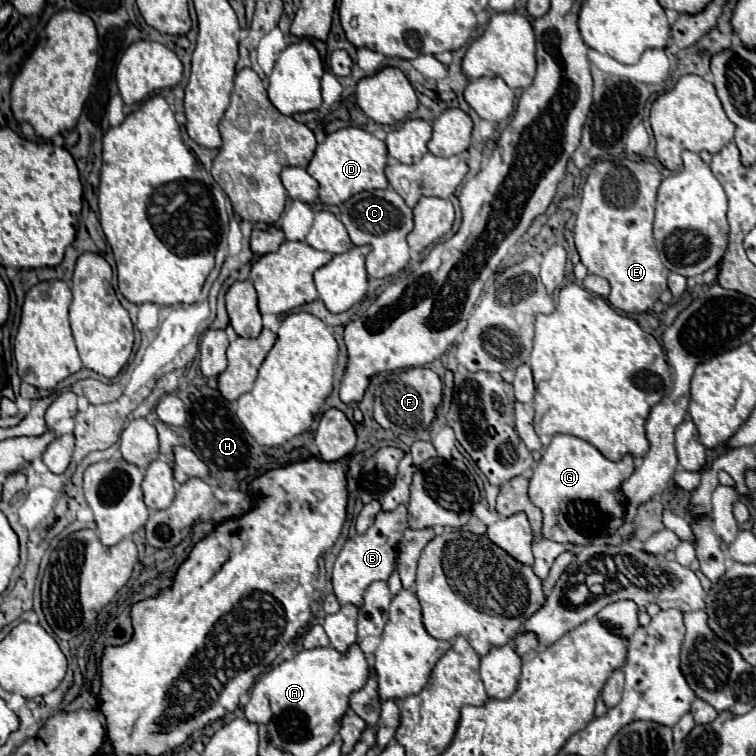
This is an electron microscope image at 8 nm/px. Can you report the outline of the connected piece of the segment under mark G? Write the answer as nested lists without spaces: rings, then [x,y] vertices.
[[[556,434],[552,436],[550,446],[534,466],[528,496],[532,504],[536,504],[542,514],[542,536],[560,544],[578,544],[586,546],[598,536],[606,536],[622,526],[624,522],[624,496],[620,492],[620,484],[634,472],[634,458],[628,454],[618,462],[612,462],[604,458],[592,444],[588,444],[582,438],[570,436],[570,434]]]

